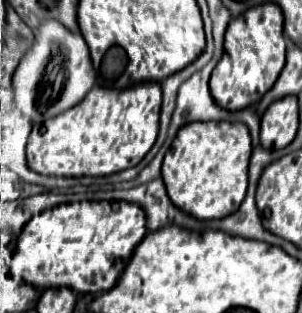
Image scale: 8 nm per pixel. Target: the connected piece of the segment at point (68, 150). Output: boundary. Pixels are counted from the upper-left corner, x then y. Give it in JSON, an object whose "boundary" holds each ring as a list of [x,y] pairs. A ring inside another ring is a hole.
{"boundary":[[[141,82],[125,90],[109,90],[93,86],[87,96],[67,112],[33,126],[27,140],[27,166],[43,176],[109,176],[133,168],[151,150],[159,130],[161,86],[157,82]]]}

